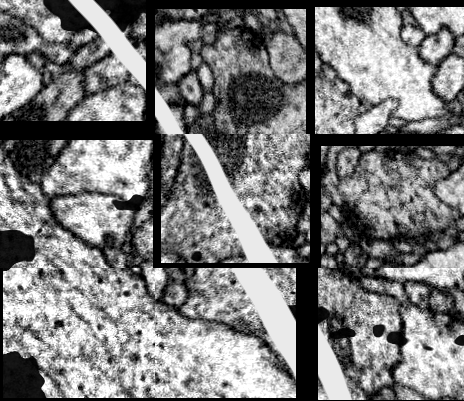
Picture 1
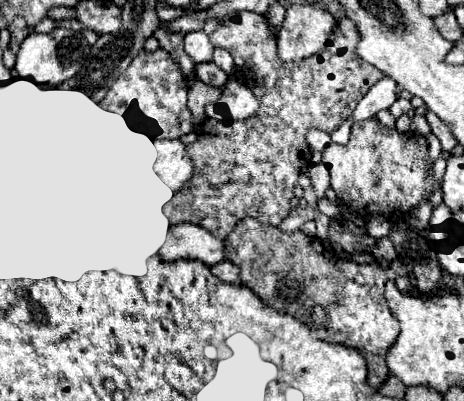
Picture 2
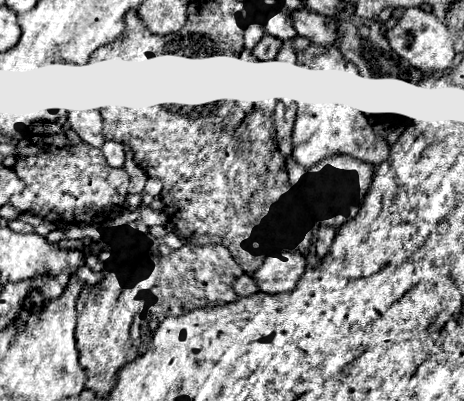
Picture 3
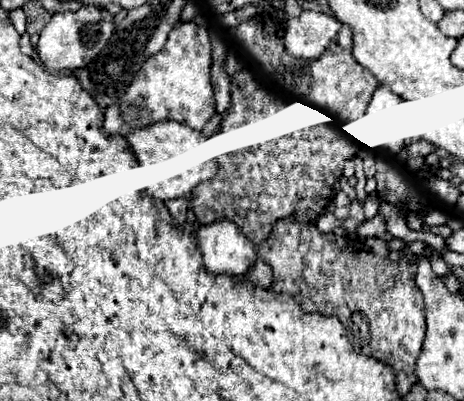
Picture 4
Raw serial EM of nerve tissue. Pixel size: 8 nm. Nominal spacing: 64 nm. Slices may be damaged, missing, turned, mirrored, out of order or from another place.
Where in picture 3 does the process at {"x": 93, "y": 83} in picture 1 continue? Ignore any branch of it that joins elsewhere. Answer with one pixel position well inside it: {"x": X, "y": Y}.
{"x": 321, "y": 31}

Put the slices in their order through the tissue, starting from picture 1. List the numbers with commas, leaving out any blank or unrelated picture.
1, 3, 4, 2

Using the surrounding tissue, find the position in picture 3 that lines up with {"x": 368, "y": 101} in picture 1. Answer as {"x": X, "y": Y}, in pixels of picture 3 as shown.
{"x": 85, "y": 58}

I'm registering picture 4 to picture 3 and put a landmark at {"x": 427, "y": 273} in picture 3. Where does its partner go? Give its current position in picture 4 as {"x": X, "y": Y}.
{"x": 69, "y": 273}

